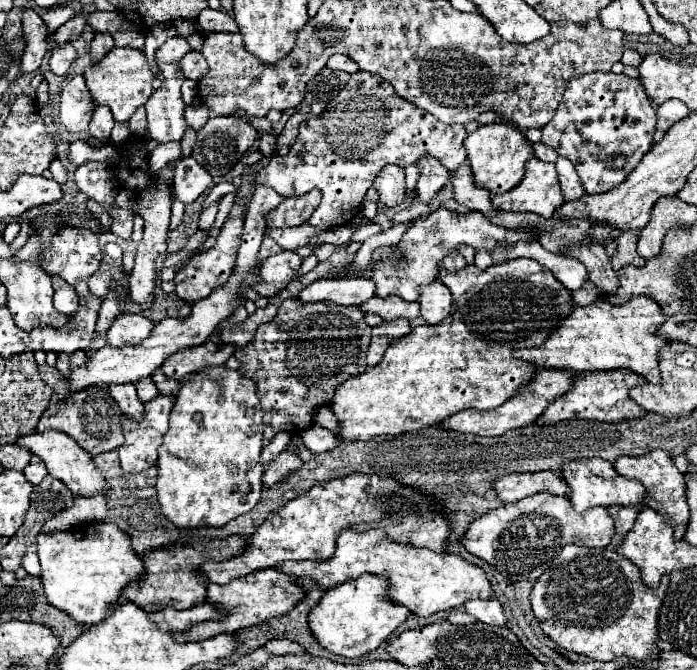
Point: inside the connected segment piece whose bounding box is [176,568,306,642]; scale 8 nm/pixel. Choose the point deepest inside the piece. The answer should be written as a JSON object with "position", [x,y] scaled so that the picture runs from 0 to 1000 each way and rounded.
{"position":[382,887]}

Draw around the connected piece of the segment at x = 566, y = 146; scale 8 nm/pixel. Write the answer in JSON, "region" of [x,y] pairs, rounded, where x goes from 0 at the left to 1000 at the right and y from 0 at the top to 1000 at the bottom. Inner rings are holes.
{"region":[[[849,107],[815,122],[795,176],[778,191],[778,215],[792,218],[824,245],[841,290],[864,290],[895,272],[915,248],[938,215],[938,197],[941,164],[933,158],[915,116]]]}

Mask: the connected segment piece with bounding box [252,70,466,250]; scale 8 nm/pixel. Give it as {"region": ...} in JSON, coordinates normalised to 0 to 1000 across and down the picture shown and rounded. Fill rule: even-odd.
{"region":[[[514,104],[499,119],[499,149],[488,149],[479,164],[433,182],[416,227],[410,233],[393,233],[390,242],[370,257],[362,281],[387,278],[405,293],[433,290],[448,281],[462,284],[462,304],[442,331],[422,340],[390,340],[385,352],[407,373],[425,373],[465,343],[502,334],[516,316],[522,290],[534,278],[537,263],[554,245],[588,248],[597,245],[603,233],[617,230],[651,257],[669,239],[666,206],[666,188],[634,185],[591,152],[571,146],[565,128],[551,116]]]}

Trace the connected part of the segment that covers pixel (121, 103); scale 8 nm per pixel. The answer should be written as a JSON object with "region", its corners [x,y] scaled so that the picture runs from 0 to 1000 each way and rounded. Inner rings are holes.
{"region":[[[161,72],[149,84],[149,93],[126,99],[121,104],[121,116],[135,152],[155,158],[169,185],[181,185],[187,173],[195,167],[195,161],[207,158],[215,140],[221,137],[218,131],[221,110],[212,101],[209,84],[204,75],[192,75],[192,72]]]}

